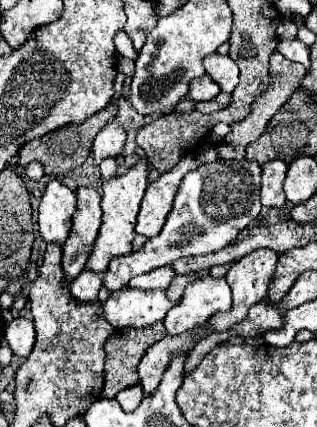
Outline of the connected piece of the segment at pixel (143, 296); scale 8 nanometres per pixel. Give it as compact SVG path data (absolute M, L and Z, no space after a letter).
M121 289L101 303L101 317L115 329L147 327L165 319L165 313L175 303L165 297L165 291Z

